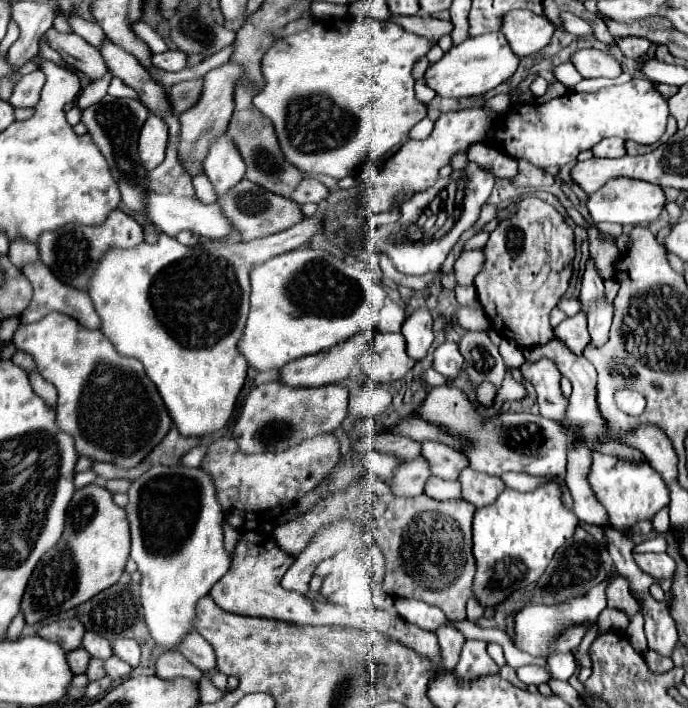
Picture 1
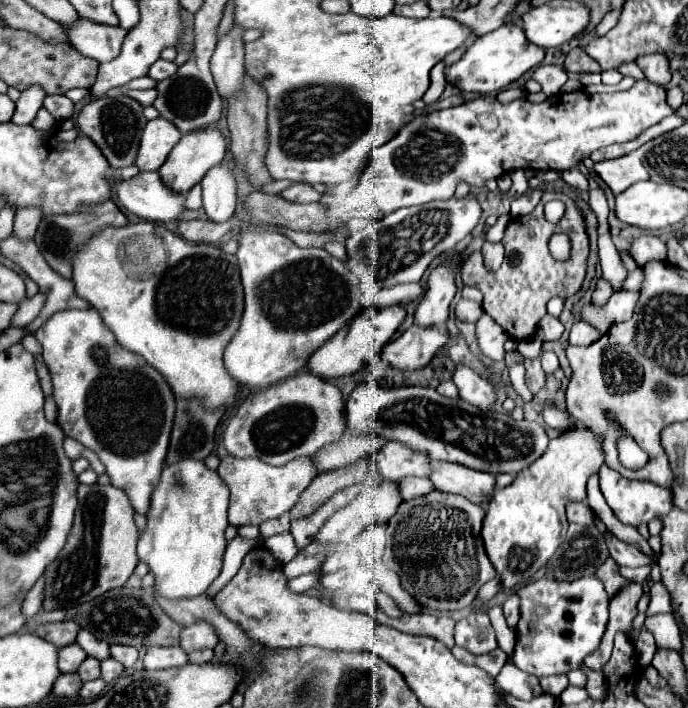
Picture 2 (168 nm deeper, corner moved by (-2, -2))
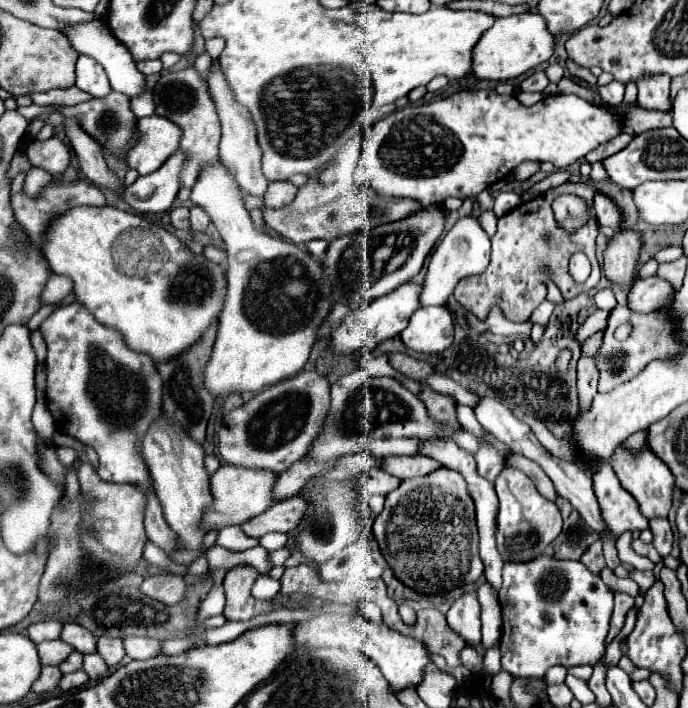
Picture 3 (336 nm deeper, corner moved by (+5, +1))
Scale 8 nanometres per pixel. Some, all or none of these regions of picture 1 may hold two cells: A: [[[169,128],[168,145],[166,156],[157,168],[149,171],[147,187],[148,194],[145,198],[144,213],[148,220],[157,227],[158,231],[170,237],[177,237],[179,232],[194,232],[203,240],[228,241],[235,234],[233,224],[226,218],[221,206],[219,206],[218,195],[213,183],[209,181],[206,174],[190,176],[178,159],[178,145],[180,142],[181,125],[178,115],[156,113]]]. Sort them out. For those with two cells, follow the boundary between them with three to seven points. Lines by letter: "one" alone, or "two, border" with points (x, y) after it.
A: two, border (192, 177), (191, 183), (195, 195), (205, 203), (216, 201)

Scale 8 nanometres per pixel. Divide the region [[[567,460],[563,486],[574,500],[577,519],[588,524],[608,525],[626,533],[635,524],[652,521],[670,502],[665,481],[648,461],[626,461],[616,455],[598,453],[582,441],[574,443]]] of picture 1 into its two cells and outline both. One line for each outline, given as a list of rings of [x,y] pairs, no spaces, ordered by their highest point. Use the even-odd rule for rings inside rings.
[[[582,441],[574,443],[568,453],[563,486],[569,490],[570,497],[574,500],[577,519],[602,526],[606,525],[606,510],[597,502],[588,481],[591,451],[593,449]]]
[[[591,451],[588,481],[594,497],[606,510],[606,525],[626,533],[635,524],[652,521],[652,518],[668,506],[669,489],[662,476],[653,470],[648,461],[626,461],[616,455]]]

